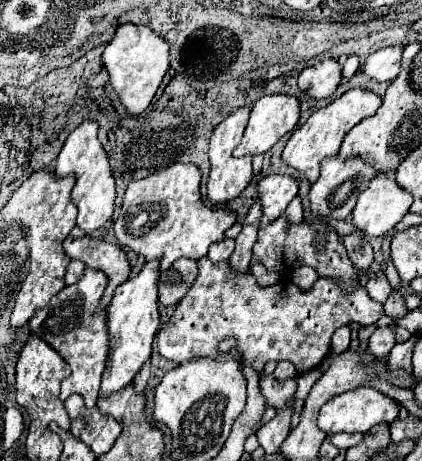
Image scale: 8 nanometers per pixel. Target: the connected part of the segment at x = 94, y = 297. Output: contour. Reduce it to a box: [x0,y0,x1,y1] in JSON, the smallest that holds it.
[30,268,108,406]

